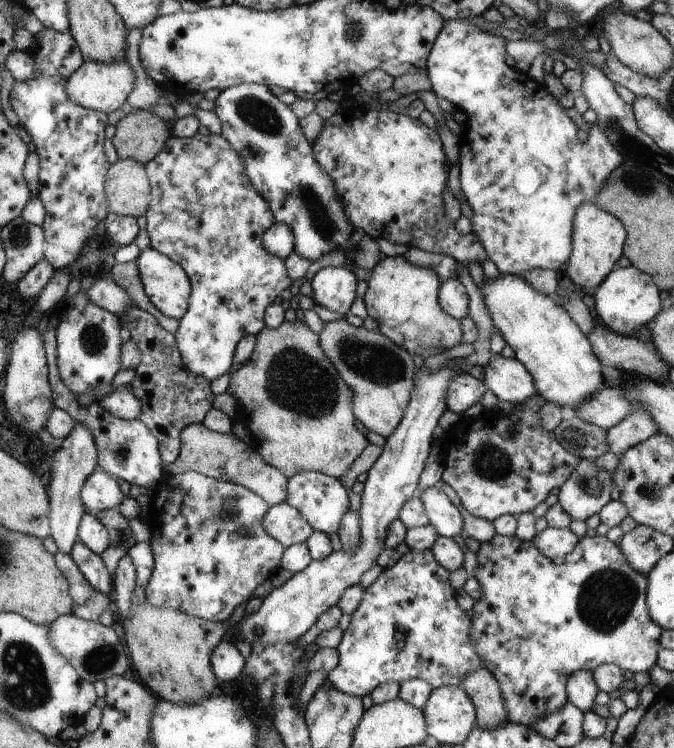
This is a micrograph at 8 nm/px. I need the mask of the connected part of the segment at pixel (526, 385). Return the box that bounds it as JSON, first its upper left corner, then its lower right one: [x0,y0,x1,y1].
[481,353,538,404]

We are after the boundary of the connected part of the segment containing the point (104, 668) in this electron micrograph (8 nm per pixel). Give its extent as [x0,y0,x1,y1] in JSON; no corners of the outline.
[48,614,130,683]

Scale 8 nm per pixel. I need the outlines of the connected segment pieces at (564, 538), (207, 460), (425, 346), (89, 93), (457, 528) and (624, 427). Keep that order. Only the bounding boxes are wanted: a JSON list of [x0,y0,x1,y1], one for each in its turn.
[[532,527,579,558],[163,423,288,508],[364,255,462,356],[68,59,136,114],[419,486,464,539],[608,408,658,454]]

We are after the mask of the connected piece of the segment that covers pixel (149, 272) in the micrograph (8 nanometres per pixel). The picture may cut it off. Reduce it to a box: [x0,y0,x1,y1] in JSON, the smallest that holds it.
[135,246,191,319]

